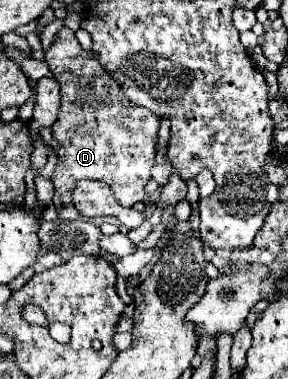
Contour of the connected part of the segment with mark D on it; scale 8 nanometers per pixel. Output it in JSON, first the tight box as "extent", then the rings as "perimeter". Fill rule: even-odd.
{"extent":[45,28,159,226],"perimeter":[[[61,28],[53,44],[45,50],[45,62],[49,64],[55,80],[61,86],[61,110],[57,122],[51,126],[53,136],[61,142],[59,160],[51,182],[55,186],[55,208],[62,220],[85,220],[100,226],[104,222],[119,225],[115,217],[88,218],[73,208],[73,188],[79,180],[91,178],[105,182],[117,202],[131,208],[145,198],[145,184],[151,180],[151,168],[159,146],[159,118],[151,110],[131,104],[123,94],[117,80],[105,70],[91,50],[83,50],[75,38],[75,32]]]}

